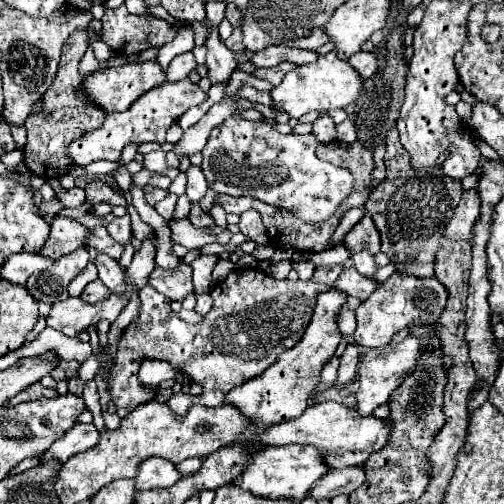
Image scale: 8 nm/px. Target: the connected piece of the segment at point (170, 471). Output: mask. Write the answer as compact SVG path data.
M149 458L141 464L135 482L139 490L153 490L153 488L169 488L179 478L181 474L173 466L173 462L165 458Z

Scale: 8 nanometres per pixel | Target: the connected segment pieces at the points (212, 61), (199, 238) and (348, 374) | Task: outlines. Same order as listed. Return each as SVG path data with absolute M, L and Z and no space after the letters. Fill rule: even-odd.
M207 28L207 40L205 40L205 48L207 48L207 68L209 68L209 80L217 82L217 80L229 80L231 72L235 70L235 60L233 60L233 52L221 42L217 28Z
M189 218L171 220L169 226L171 226L171 232L173 232L173 240L177 244L185 246L187 250L201 248L201 246L207 246L207 244L215 242L215 234L209 228L199 228L195 224L191 224Z
M347 344L343 356L341 356L341 366L339 366L339 384L349 384L355 378L357 372L357 362L359 362L359 348L357 344Z

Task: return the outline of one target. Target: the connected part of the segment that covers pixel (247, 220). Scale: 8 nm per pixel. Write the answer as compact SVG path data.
M247 210L247 212L243 212L243 214L241 214L239 228L241 228L241 232L243 232L249 240L253 240L253 242L257 242L257 244L269 242L269 236L267 236L265 226L263 226L263 220L261 220L261 214L259 214L257 210Z

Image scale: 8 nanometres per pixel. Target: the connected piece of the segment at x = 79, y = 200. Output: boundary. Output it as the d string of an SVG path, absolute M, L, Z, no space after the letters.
M47 180L47 182L55 188L55 194L57 194L57 198L63 202L63 206L73 208L73 206L81 206L81 204L85 202L85 190L83 190L83 188L75 186L75 188L63 192L61 186L59 186L59 180Z

